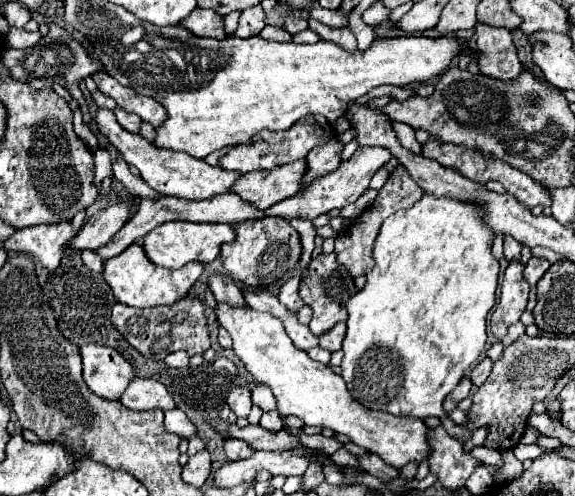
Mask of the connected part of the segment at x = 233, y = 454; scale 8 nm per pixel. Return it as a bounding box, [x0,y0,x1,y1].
[223,439,253,461]

